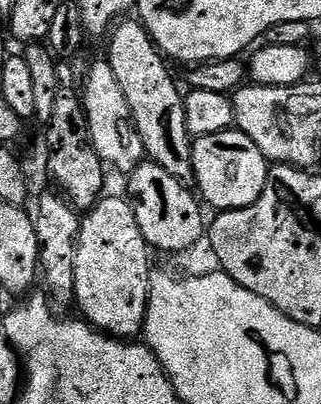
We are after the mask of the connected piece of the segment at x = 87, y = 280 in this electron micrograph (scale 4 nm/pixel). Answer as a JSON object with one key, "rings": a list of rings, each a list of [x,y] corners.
{"rings":[[[102,197],[81,219],[79,244],[75,252],[75,288],[73,297],[75,306],[81,309],[80,317],[95,330],[108,334],[111,338],[133,340],[144,331],[145,317],[149,307],[149,254],[151,247],[148,240],[139,232],[139,220],[124,197]]]}

